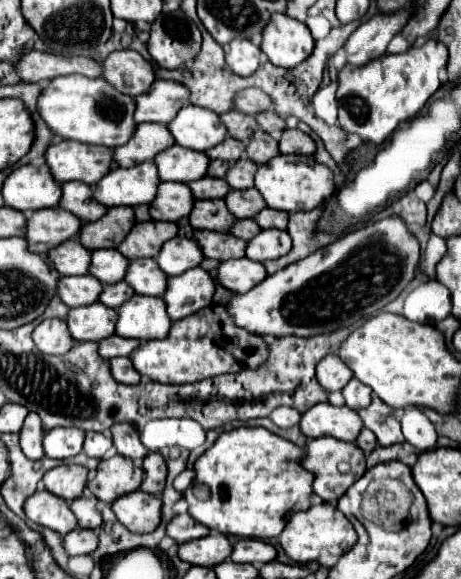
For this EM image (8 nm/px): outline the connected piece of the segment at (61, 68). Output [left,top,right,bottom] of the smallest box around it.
[16,52,102,84]

